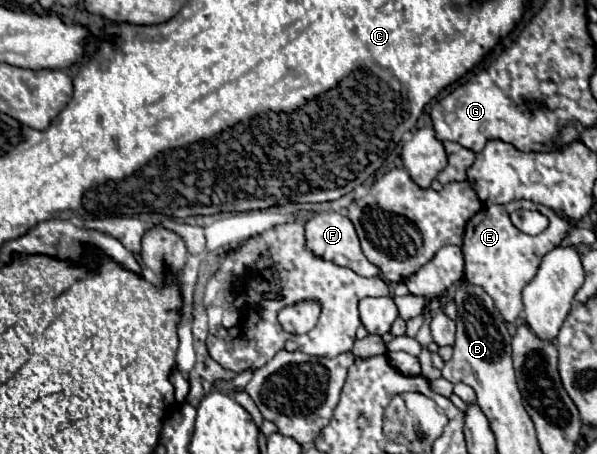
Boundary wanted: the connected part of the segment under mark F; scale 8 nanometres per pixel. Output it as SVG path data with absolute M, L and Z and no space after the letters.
M314 213L306 225L304 225L304 231L306 231L306 247L316 255L316 257L322 257L334 265L340 265L340 267L348 267L352 269L354 273L362 275L362 277L376 277L380 275L380 269L376 265L372 265L366 255L362 253L360 249L360 241L358 241L358 235L354 231L354 225L348 217L340 215L340 213Z

